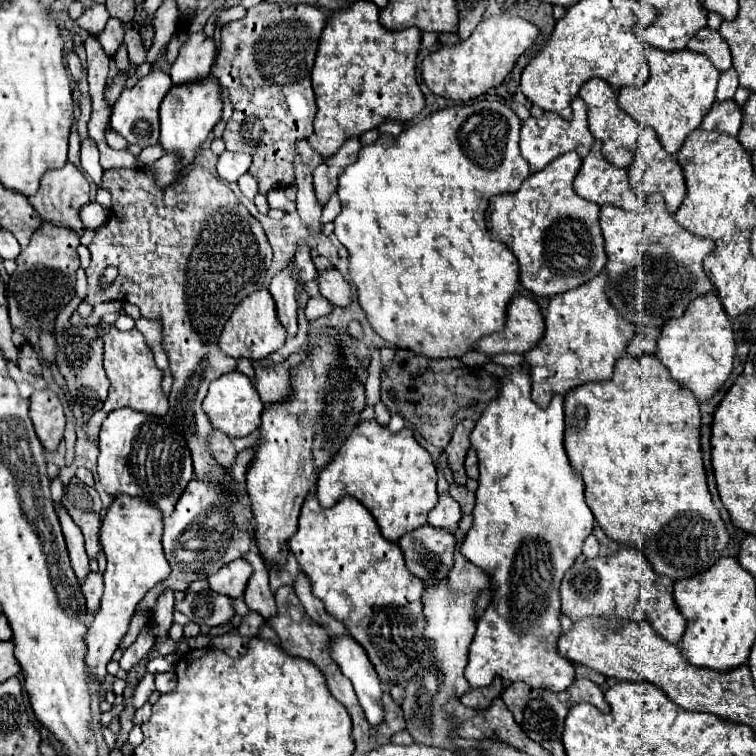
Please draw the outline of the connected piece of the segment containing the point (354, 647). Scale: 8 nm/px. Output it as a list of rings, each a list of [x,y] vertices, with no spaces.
[[[342,635],[334,639],[330,645],[330,651],[334,661],[342,669],[342,673],[352,681],[368,723],[372,727],[378,727],[384,721],[382,683],[368,655],[350,635]]]

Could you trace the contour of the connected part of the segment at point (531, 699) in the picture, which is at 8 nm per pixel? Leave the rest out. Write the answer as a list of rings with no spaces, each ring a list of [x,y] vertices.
[[[576,679],[566,691],[562,693],[554,693],[548,689],[536,689],[536,687],[528,687],[526,683],[512,683],[510,687],[504,689],[502,699],[506,703],[506,707],[510,709],[510,713],[514,715],[516,723],[522,727],[522,731],[532,739],[532,741],[550,741],[550,739],[560,739],[562,729],[564,729],[564,719],[566,713],[570,711],[570,707],[574,707],[576,703],[592,703],[594,707],[598,707],[600,711],[608,713],[610,705],[604,699],[602,689],[590,681],[590,679]]]

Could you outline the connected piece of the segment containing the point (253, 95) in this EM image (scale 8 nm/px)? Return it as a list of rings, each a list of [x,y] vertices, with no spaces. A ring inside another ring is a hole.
[[[258,3],[246,11],[238,21],[226,23],[222,27],[222,47],[218,51],[212,75],[218,79],[220,87],[228,93],[228,99],[234,105],[234,113],[228,119],[226,127],[262,127],[262,139],[254,147],[254,159],[250,165],[250,175],[258,179],[258,189],[262,195],[274,189],[284,189],[294,183],[294,157],[296,143],[312,135],[312,119],[316,115],[316,97],[310,83],[310,71],[316,57],[316,47],[320,33],[326,25],[326,11],[312,5],[288,5],[282,7],[274,3]]]

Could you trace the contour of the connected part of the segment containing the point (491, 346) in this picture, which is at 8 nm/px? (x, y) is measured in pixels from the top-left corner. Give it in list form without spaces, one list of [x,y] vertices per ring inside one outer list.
[[[524,295],[510,299],[506,309],[506,323],[502,331],[486,335],[476,341],[478,353],[526,353],[544,335],[544,317],[536,301]]]

